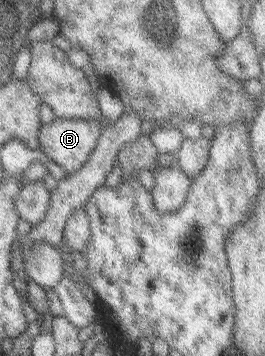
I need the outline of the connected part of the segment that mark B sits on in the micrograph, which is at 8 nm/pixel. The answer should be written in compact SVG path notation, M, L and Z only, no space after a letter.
M54 118L37 129L37 142L47 159L67 175L84 165L100 132L96 121Z

